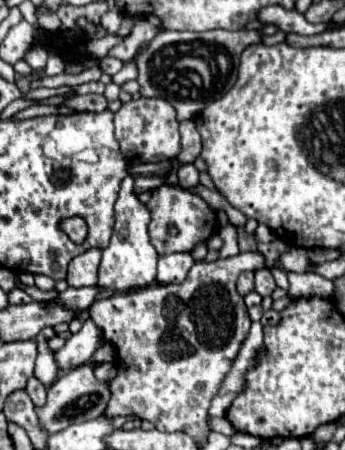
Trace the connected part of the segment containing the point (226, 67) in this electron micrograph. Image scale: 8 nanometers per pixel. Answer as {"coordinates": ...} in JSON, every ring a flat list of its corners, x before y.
{"coordinates":[[159,29,147,47,139,49,135,55,141,95,167,99,175,107,179,121,197,117,213,99,221,99,221,95,233,87,237,81,237,63,241,51,253,43,259,43,261,39,261,31,255,29,213,29,203,33]]}

